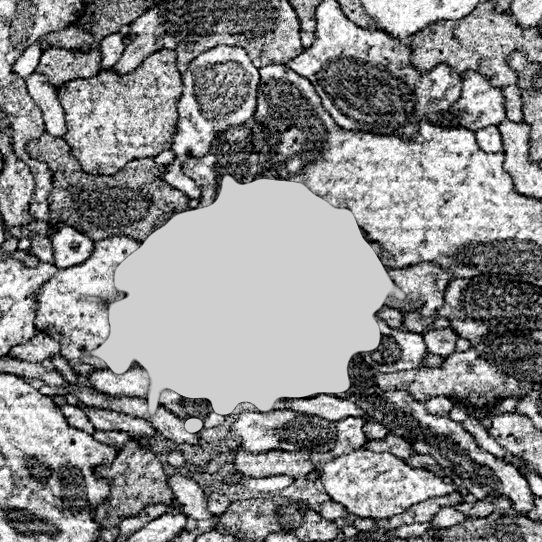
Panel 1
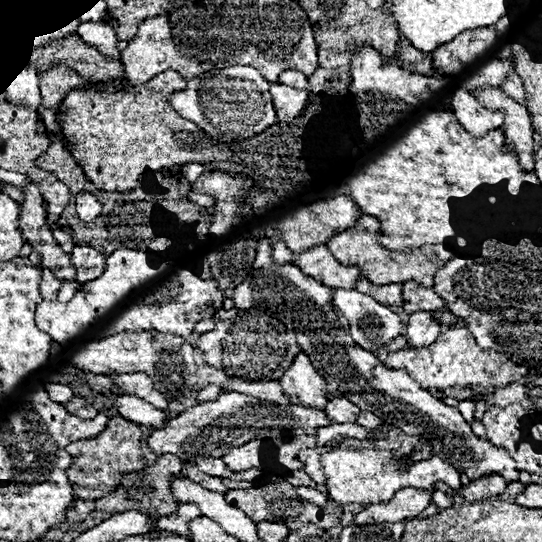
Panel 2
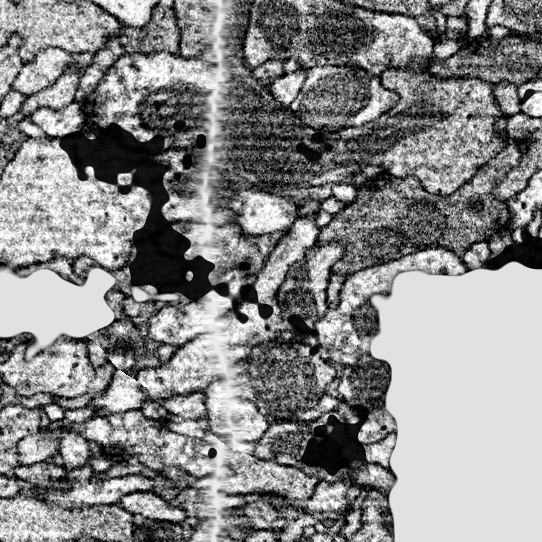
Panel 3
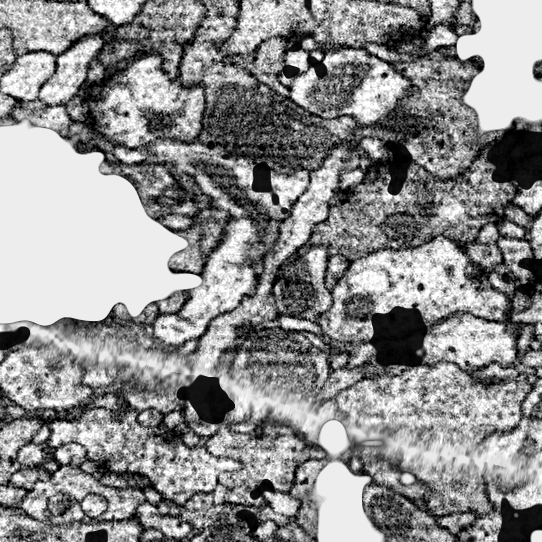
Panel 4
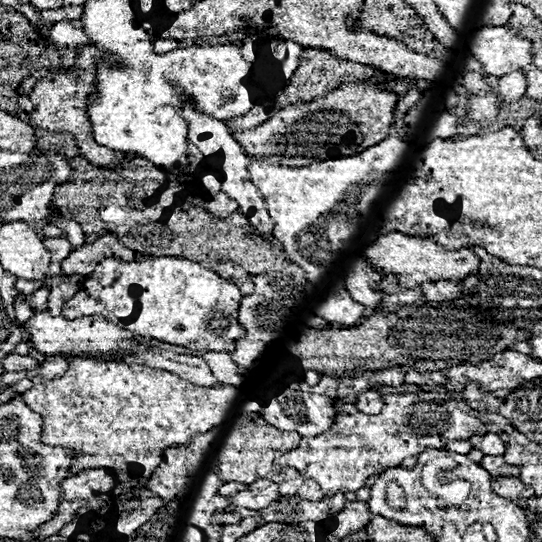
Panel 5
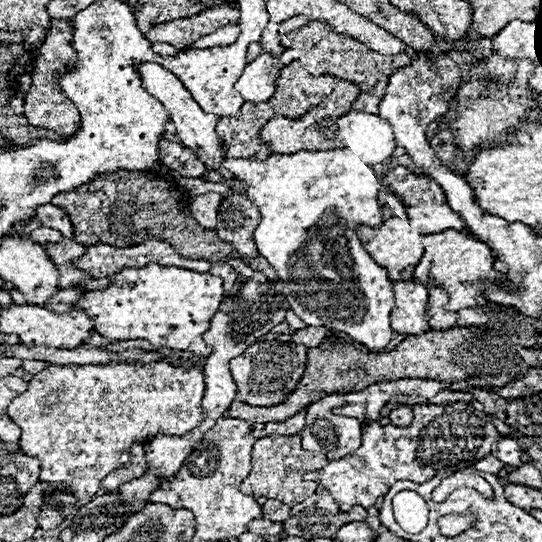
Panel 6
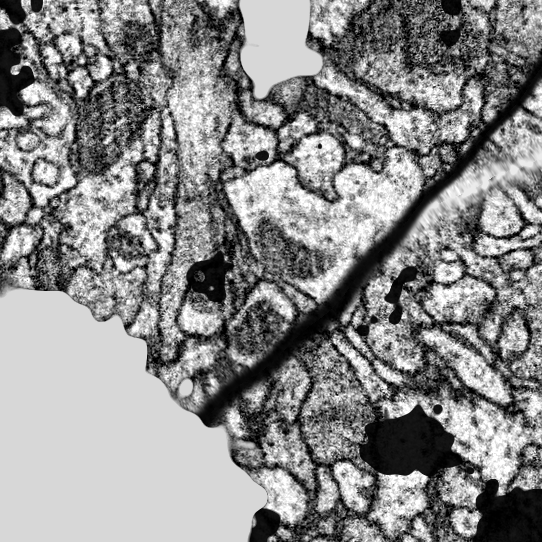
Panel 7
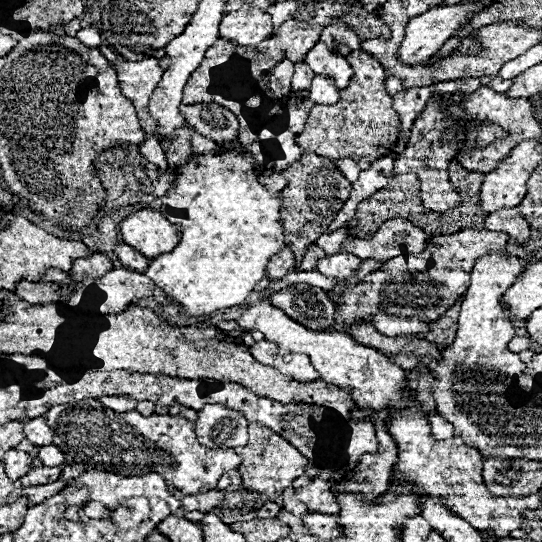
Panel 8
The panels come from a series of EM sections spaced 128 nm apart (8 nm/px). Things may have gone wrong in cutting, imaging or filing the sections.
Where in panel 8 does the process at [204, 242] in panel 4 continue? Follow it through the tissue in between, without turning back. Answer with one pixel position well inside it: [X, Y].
[145, 231]

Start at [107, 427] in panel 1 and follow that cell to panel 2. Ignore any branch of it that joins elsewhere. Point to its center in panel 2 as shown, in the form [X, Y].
[136, 410]

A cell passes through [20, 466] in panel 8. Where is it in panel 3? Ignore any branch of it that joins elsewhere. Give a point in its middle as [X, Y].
[47, 475]

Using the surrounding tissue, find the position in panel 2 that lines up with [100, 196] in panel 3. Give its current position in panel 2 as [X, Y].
[437, 183]

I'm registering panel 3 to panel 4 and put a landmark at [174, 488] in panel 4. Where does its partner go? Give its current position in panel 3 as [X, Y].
[174, 476]

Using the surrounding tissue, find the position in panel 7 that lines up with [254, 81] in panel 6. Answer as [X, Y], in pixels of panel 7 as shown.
[453, 265]

